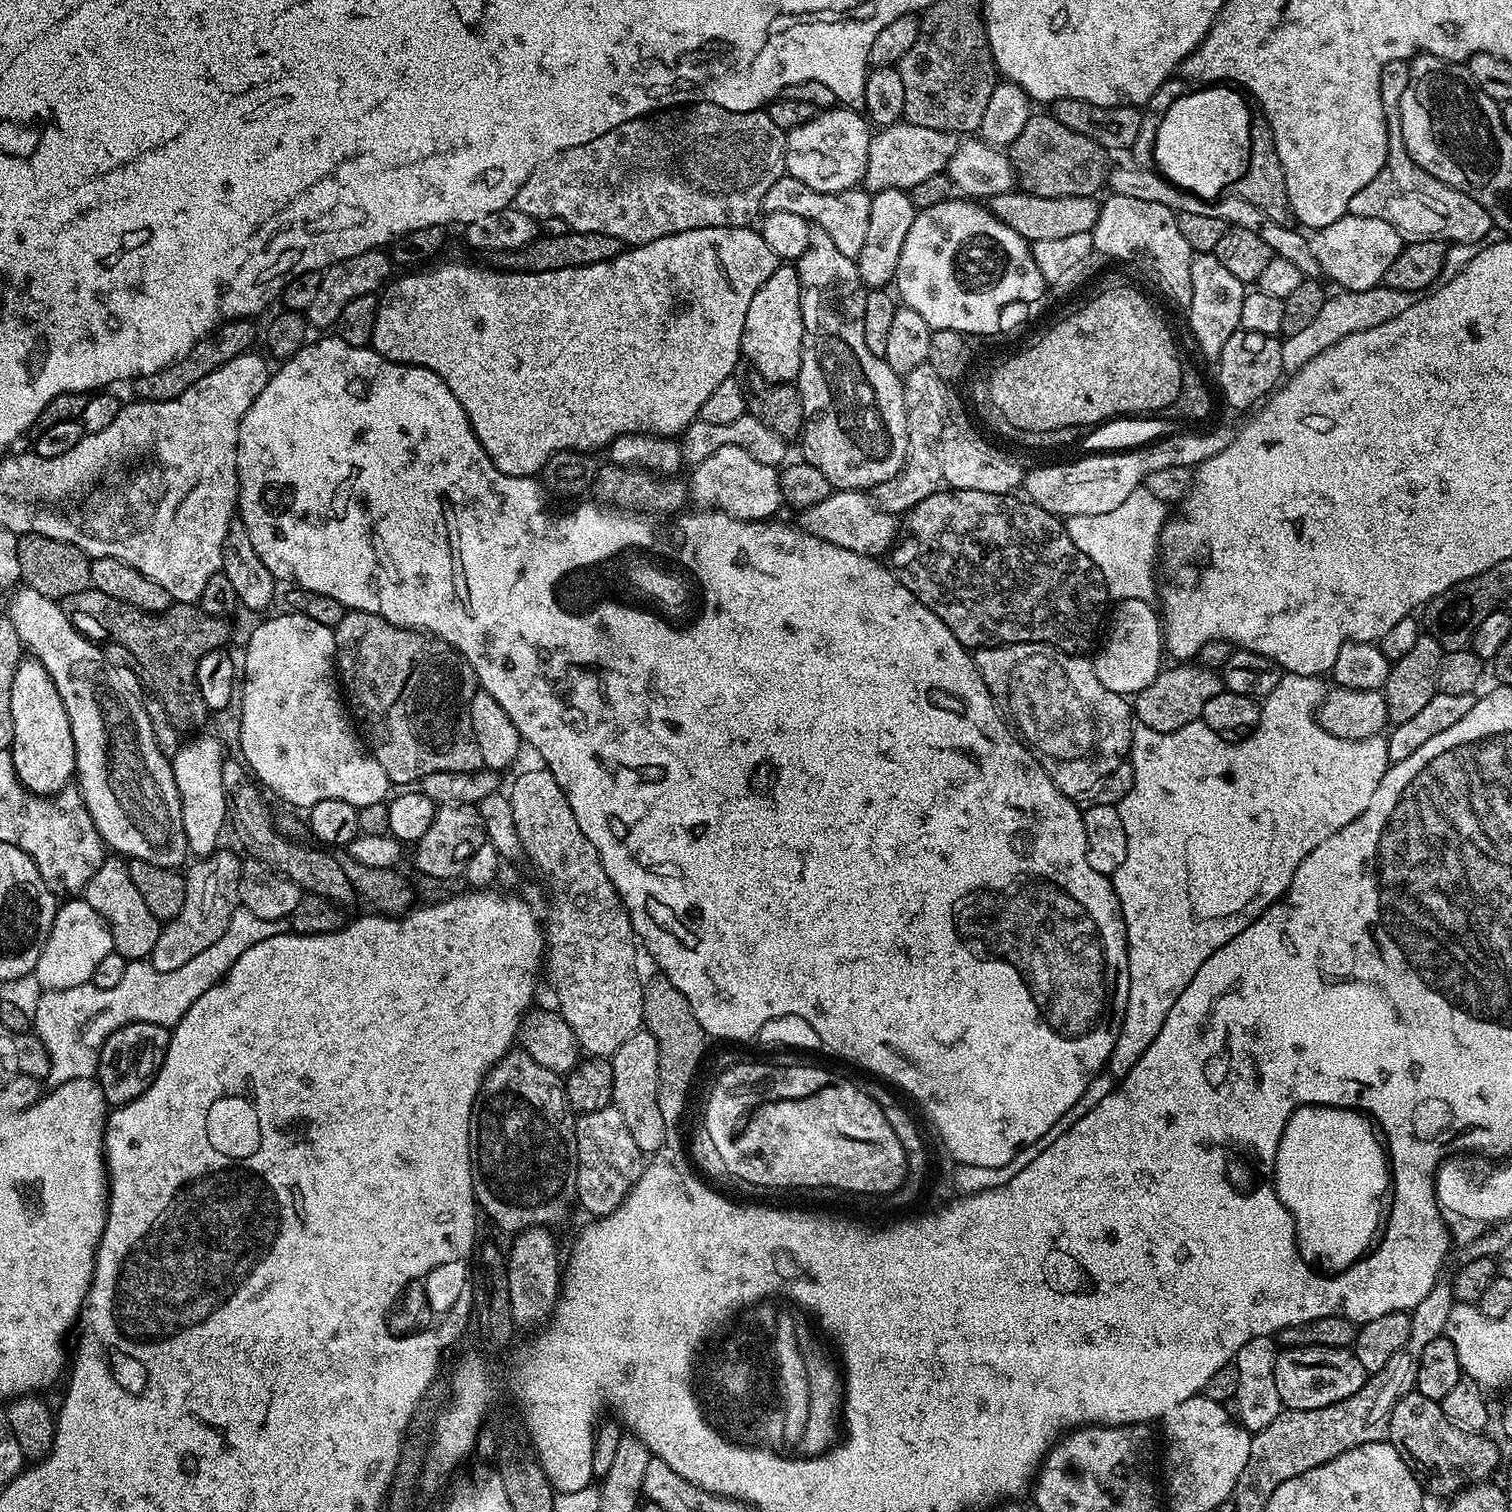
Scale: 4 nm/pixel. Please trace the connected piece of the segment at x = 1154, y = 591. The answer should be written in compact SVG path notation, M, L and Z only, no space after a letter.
M1142 486L1117 506L1115 510L1106 510L1106 514L1078 514L1067 517L1066 527L1070 542L1098 566L1098 570L1104 579L1104 585L1108 587L1108 595L1113 601L1121 600L1147 600L1155 601L1158 596L1158 553L1160 552L1160 535L1164 529L1170 512L1165 503L1150 494Z

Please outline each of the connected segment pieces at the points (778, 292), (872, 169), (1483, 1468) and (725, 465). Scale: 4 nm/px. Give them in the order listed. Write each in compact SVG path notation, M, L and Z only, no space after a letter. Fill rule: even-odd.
M781 263L762 282L758 294L750 301L746 310L746 326L742 326L740 351L762 378L772 384L790 384L800 375L802 346L804 345L804 323L800 301L800 276L791 263Z
M897 122L881 127L870 142L868 162L862 181L863 187L869 193L875 194L887 188L911 190L926 178L935 181L939 177L939 172L941 175L947 169L950 158L954 158L960 145L961 141L954 132L914 126L907 122Z
M1415 1390L1407 1392L1394 1406L1386 1439L1398 1450L1402 1462L1406 1462L1429 1497L1452 1498L1469 1486L1491 1481L1500 1464L1500 1448L1488 1434L1468 1432L1450 1422L1438 1400L1426 1398Z
M721 446L691 469L690 496L704 510L723 510L739 520L771 520L784 504L780 473L771 464L758 462L742 446Z

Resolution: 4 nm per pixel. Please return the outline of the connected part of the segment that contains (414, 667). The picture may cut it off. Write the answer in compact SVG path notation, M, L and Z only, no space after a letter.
M345 611L342 622L334 630L334 642L336 643L336 671L339 676L338 683L342 689L342 695L347 707L351 709L350 716L358 725L359 735L372 756L380 763L382 770L386 770L389 781L396 786L408 786L411 782L419 781L426 774L438 774L439 772L475 772L481 767L478 742L474 738L474 730L470 722L468 707L472 701L474 691L474 677L472 667L464 660L463 654L457 652L451 644L445 640L437 640L435 636L427 635L414 628L399 628L390 622L386 622L381 616L366 614L365 612Z

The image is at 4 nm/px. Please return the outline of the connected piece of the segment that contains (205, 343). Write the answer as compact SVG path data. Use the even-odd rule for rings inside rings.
M251 319L230 320L227 324L223 324L221 328L210 333L205 340L200 340L194 346L194 350L190 350L188 356L175 360L170 366L166 366L162 370L154 370L154 374L142 374L135 382L136 396L142 400L153 400L154 402L166 402L178 398L182 394L186 394L186 390L190 390L190 386L194 386L194 382L202 382L202 378L206 378L206 374L210 374L214 370L218 370L218 366L226 366L226 362L230 362L230 358L238 358L246 351L253 347L252 344L257 343L258 328L256 328Z

